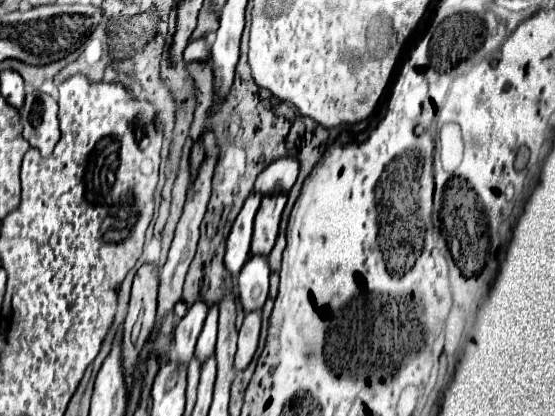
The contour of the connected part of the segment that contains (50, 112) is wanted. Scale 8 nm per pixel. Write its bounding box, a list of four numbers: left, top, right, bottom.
[22,91,60,157]

